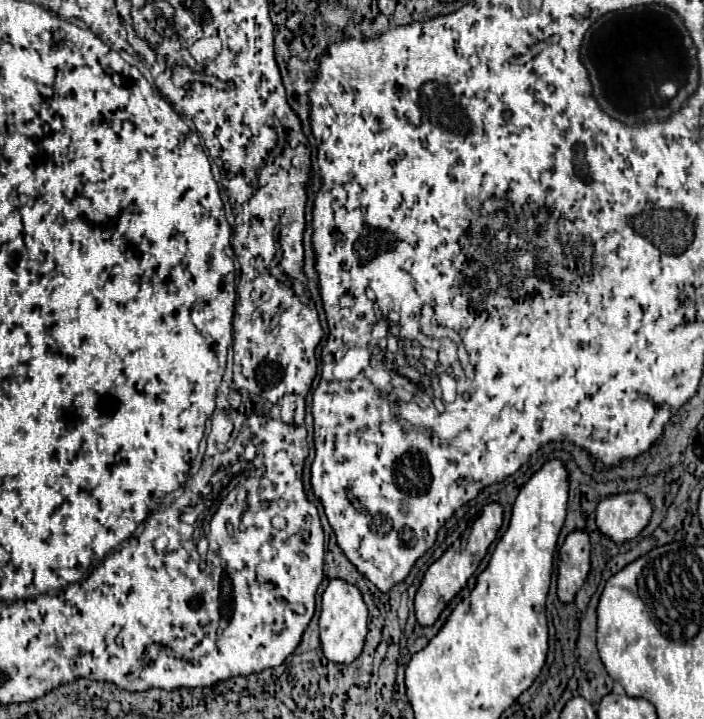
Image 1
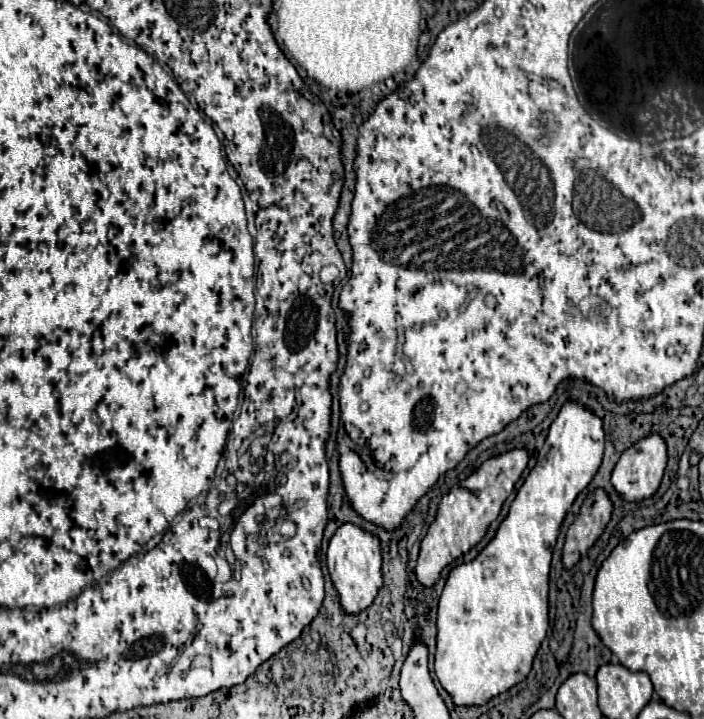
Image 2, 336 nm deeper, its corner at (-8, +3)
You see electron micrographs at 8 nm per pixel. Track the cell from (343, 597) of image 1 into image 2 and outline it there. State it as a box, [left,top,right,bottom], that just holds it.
[326,523,382,615]

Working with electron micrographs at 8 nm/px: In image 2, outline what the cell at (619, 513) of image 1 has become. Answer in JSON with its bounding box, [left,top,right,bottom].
[610,435,666,503]

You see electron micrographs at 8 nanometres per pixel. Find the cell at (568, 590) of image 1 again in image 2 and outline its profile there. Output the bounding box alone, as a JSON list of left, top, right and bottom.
[562,489,612,569]

